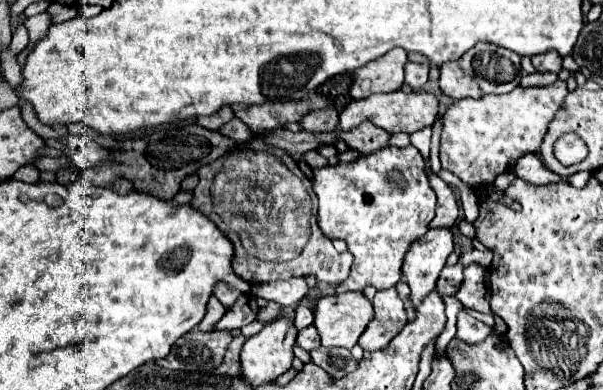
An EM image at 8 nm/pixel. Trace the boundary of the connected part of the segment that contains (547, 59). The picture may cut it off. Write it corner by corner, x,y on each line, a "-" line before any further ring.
553,51
531,57
531,63
537,69
537,73
549,73
549,71
559,73
561,71
561,57
559,53
553,53

